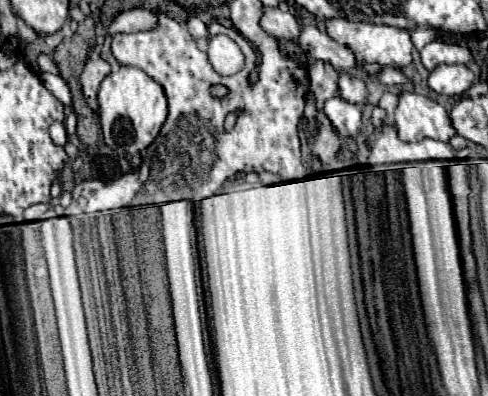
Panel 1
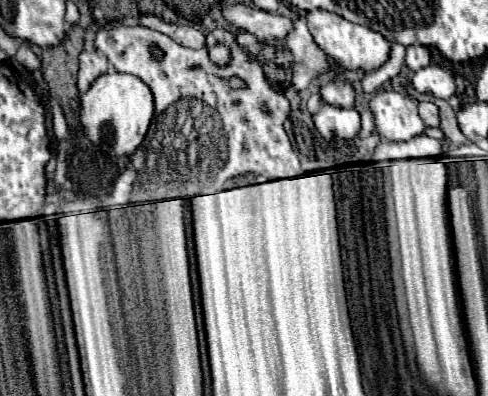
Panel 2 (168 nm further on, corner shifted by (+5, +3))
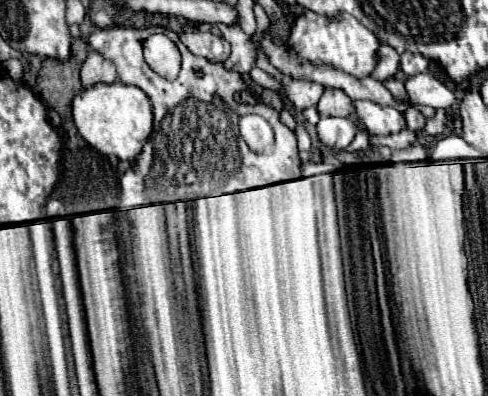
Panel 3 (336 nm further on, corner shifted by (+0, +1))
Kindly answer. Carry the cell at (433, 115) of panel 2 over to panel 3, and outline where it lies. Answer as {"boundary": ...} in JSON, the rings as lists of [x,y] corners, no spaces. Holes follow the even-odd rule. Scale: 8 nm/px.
{"boundary":[[[408,108],[404,112],[404,116],[406,116],[406,124],[408,124],[410,130],[422,130],[426,126],[426,116],[420,110],[410,110]]]}

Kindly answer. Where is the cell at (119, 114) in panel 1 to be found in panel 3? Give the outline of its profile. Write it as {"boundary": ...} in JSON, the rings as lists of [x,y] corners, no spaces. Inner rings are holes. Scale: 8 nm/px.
{"boundary":[[[120,80],[112,84],[94,84],[76,94],[72,100],[72,114],[80,136],[92,148],[102,154],[116,154],[120,160],[134,160],[140,154],[154,120],[150,98],[138,86],[128,86]]]}

